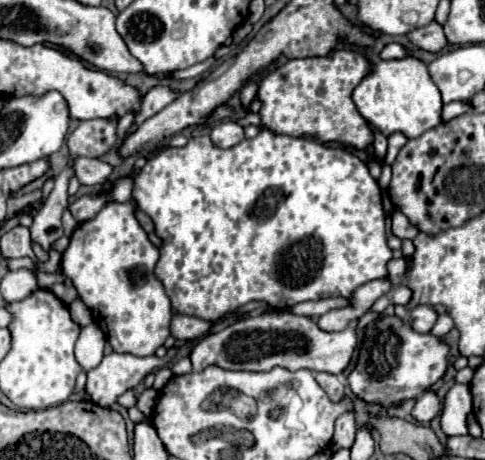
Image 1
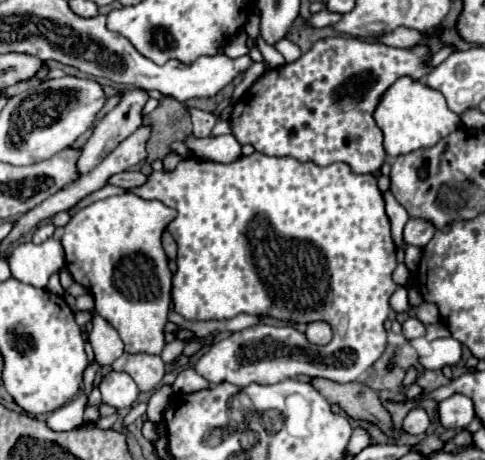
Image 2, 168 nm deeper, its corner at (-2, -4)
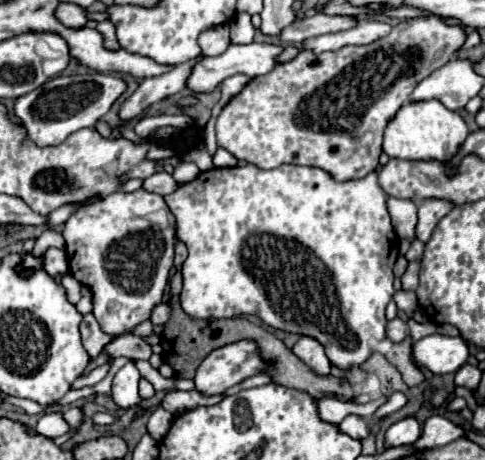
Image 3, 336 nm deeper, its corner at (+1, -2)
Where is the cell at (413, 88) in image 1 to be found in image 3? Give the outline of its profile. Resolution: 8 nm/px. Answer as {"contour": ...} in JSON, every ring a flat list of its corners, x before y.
{"contour":[[437,100,411,102,399,108,395,118,389,122,385,130,385,140,383,140,383,152,389,158,401,158,409,162,417,162,417,160,447,162,459,152,467,134,469,134,469,128,463,122,463,118,457,112,447,110,441,102]]}

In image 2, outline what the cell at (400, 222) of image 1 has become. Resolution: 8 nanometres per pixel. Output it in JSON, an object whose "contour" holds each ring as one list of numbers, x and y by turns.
{"contour":[[410,218,404,226,404,242,418,246,418,248,424,248,430,242,430,238,434,236,434,232,436,232,436,228,430,222]]}

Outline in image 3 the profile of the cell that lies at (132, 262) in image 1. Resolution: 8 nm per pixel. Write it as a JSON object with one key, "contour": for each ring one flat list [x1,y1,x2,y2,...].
{"contour":[[137,190,137,192,115,192,101,202,79,208,65,222,65,242,71,274,93,292,93,316,101,330,107,334,131,332,137,324,149,320,155,304,163,300,163,292,169,280,169,270,173,266,177,226,175,216,165,204,163,196]]}

